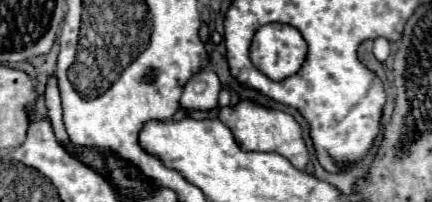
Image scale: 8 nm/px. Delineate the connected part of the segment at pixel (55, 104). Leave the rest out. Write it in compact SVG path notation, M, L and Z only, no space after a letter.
M55 76L49 78L49 84L47 84L47 90L45 90L45 102L47 102L47 108L49 108L49 120L51 120L51 126L55 130L55 136L61 144L67 144L67 146L73 146L67 138L67 132L63 128L63 120L61 120L61 100L59 100L59 90L57 90L57 80Z

